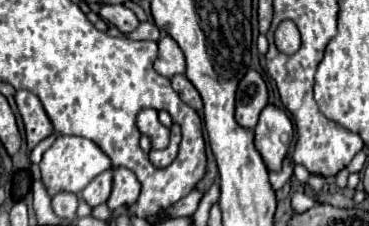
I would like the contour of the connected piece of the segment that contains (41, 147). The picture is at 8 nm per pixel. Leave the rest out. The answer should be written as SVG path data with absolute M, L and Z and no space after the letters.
M51 133L49 137L45 137L41 143L37 143L33 149L31 149L31 153L29 153L29 159L33 161L33 163L39 163L41 161L41 157L43 157L43 153L53 145L53 141L55 141L55 133Z

